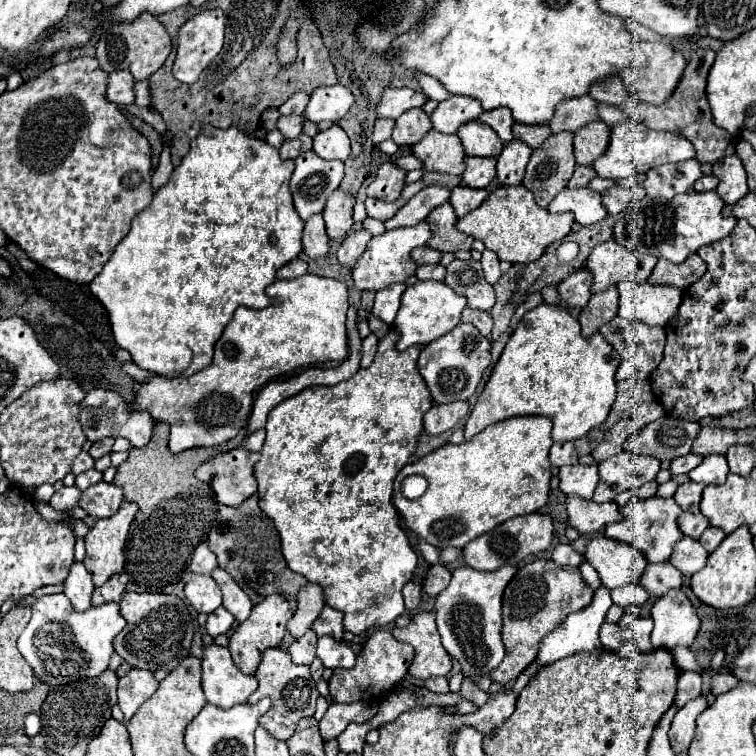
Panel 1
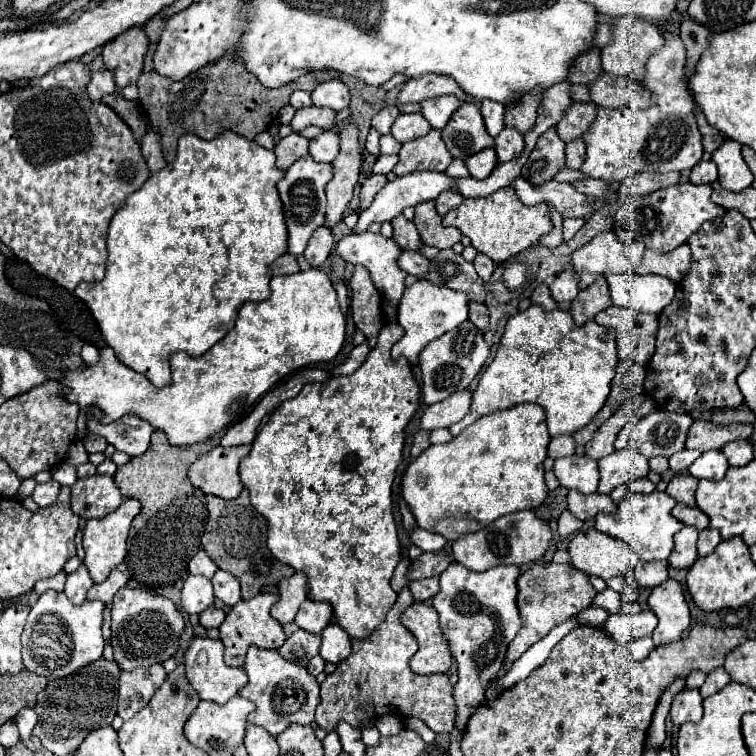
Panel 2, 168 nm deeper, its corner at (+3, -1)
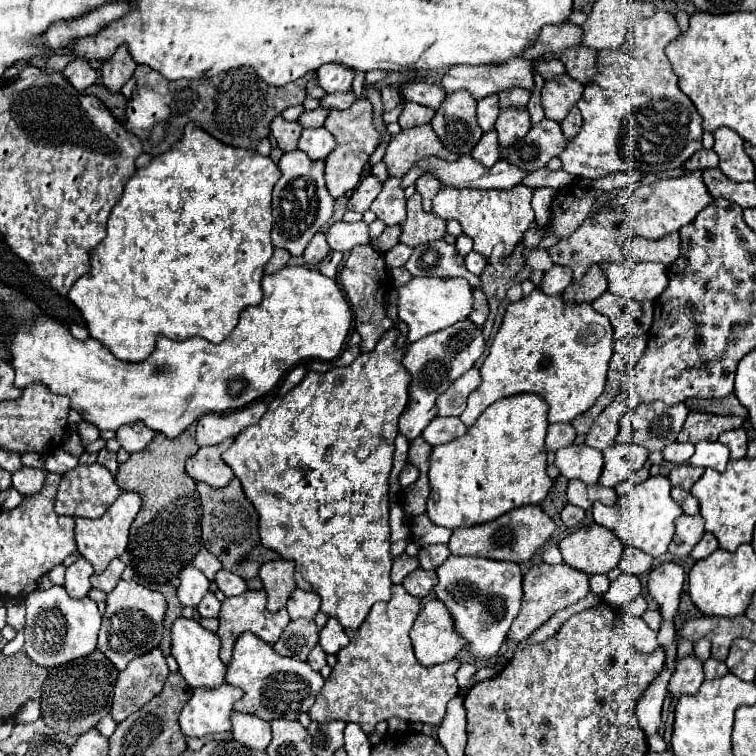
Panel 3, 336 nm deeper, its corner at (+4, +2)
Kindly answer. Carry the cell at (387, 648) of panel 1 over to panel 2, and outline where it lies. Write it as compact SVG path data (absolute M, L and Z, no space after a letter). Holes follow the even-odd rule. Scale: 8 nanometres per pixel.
M404 587L378 629L374 629L366 639L352 639L350 655L340 661L336 671L320 685L322 703L316 709L318 727L334 731L340 721L360 727L384 713L396 713L404 717L418 717L436 733L450 733L454 727L454 685L448 681L448 675L418 675L410 669L410 657L416 653L418 643L402 625L400 613L412 603L412 593Z

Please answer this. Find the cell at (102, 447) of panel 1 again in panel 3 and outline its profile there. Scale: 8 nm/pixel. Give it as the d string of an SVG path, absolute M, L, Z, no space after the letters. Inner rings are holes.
M81 422L77 432L79 432L79 438L81 438L83 446L87 446L87 444L91 444L91 442L95 442L99 438L99 428L93 426L91 422Z

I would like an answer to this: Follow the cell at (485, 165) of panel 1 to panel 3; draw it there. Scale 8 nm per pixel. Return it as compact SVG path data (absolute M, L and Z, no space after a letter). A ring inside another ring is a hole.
M495 130L487 132L487 134L479 140L479 144L473 148L471 156L473 156L477 162L481 162L483 166L487 166L487 168L493 166L493 164L499 160L499 142L497 142L497 132L495 132Z

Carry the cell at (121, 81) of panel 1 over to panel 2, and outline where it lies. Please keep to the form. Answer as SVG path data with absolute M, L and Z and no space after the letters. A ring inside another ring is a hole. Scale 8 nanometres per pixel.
M110 71L92 73L92 77L86 85L86 93L92 101L100 101L102 95L108 95L108 93L114 93L114 91L116 91L116 85L114 85L114 75Z

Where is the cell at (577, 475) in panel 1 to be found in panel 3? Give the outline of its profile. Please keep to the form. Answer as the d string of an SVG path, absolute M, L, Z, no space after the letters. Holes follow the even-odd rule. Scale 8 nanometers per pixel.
M573 444L557 452L555 466L559 468L561 476L569 480L577 478L585 484L597 484L603 470L603 456L587 444Z

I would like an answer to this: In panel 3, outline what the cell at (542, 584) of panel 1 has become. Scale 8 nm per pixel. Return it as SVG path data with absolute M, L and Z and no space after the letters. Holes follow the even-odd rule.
M533 564L529 572L523 576L523 606L519 612L519 618L515 618L507 640L519 644L527 640L539 626L543 626L555 612L579 602L589 594L589 576L585 572L579 572L567 564Z

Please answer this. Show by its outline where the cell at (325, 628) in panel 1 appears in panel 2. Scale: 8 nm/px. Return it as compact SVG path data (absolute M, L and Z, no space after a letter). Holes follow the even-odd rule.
M306 599L304 605L300 605L294 623L304 631L322 633L322 629L330 623L330 619L332 619L332 607L328 603Z

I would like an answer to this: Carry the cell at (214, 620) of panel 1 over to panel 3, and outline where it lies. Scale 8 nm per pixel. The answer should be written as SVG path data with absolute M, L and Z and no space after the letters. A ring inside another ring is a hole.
M207 592L205 598L197 606L197 612L199 612L201 618L217 618L219 608L221 608L221 602L211 592Z

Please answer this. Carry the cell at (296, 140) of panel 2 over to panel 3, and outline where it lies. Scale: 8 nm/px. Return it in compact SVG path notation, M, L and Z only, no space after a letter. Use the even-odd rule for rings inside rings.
M275 118L275 122L271 124L271 134L277 140L277 146L283 152L291 152L297 150L297 142L301 138L301 124L299 122L285 122L283 118Z

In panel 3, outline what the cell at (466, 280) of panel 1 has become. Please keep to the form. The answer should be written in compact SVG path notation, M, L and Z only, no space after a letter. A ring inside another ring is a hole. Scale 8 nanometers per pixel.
M435 240L419 244L405 266L413 276L435 276L435 278L465 278L473 288L481 286L481 280L465 268L465 258L453 244Z

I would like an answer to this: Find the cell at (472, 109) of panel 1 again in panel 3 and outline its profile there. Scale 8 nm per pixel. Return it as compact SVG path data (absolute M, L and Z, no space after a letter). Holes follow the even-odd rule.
M411 82L411 84L403 84L401 88L403 88L403 96L409 102L417 102L433 110L439 110L447 98L447 94L443 94L443 90L439 90L439 86L431 82Z

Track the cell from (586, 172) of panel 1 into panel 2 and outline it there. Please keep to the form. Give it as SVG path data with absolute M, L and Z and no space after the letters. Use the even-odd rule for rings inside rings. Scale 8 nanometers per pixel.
M582 137L566 143L566 167L580 169L580 165L584 163L584 157L586 157L586 147L584 147Z

